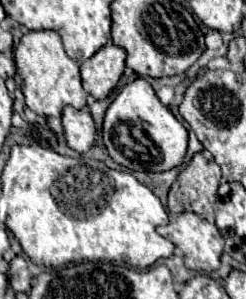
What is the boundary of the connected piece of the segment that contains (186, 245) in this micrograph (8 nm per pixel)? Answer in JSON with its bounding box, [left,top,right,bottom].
[158,211,222,273]

